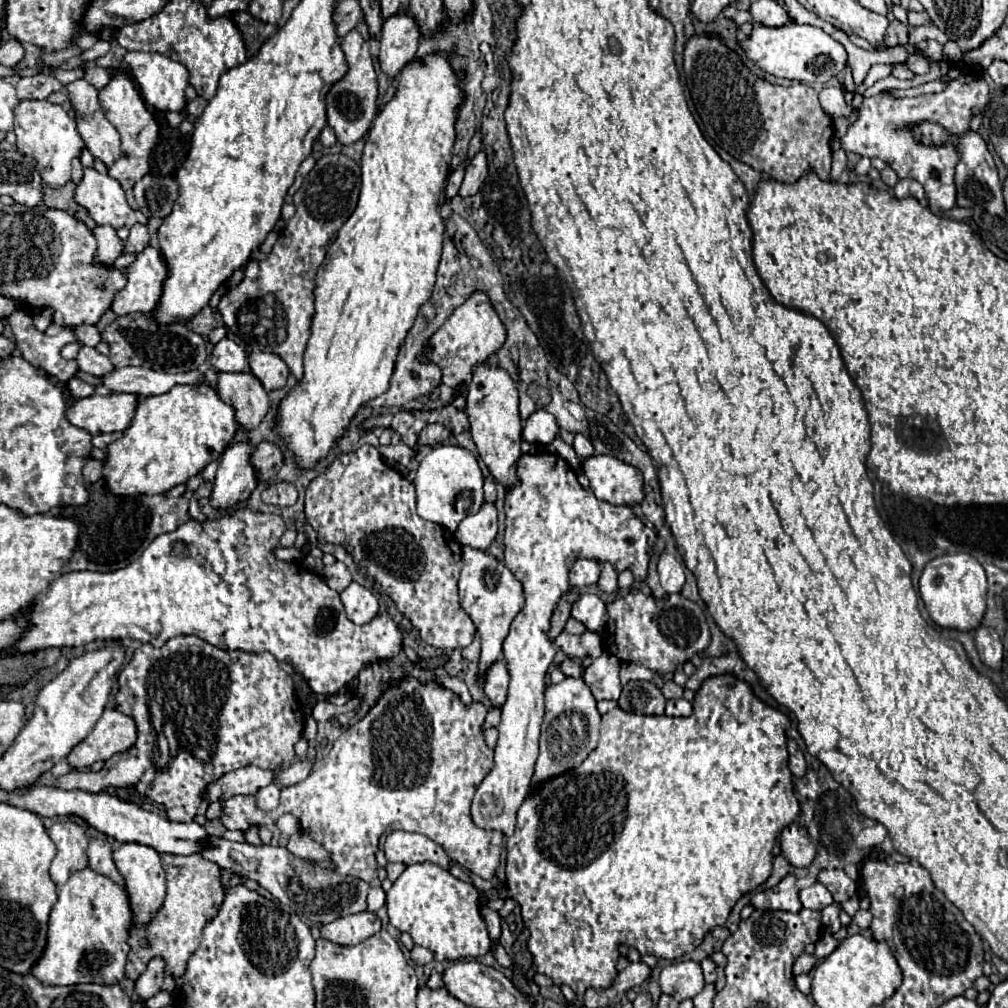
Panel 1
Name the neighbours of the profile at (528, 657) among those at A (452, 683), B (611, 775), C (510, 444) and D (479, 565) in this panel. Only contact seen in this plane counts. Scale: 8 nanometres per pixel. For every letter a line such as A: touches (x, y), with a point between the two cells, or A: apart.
A: apart
B: touches (516, 815)
C: touches (517, 473)
D: touches (519, 611)

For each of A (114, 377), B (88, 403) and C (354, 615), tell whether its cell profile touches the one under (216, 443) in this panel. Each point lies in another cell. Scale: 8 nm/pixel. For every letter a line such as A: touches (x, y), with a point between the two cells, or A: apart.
A: touches (170, 389)
B: touches (133, 415)
C: apart

